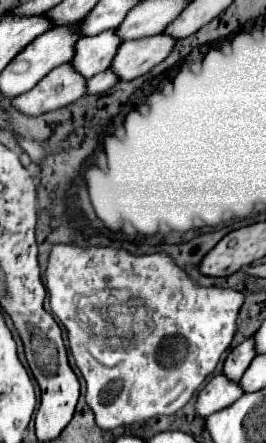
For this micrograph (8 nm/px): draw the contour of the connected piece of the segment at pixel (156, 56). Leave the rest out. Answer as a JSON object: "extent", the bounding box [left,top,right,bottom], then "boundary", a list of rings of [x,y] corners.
{"extent":[109,34,175,80],"boundary":[[[163,34],[141,38],[139,42],[123,42],[109,70],[119,80],[135,80],[157,66],[173,50],[173,46],[175,42],[171,42],[171,38],[163,38]]]}

